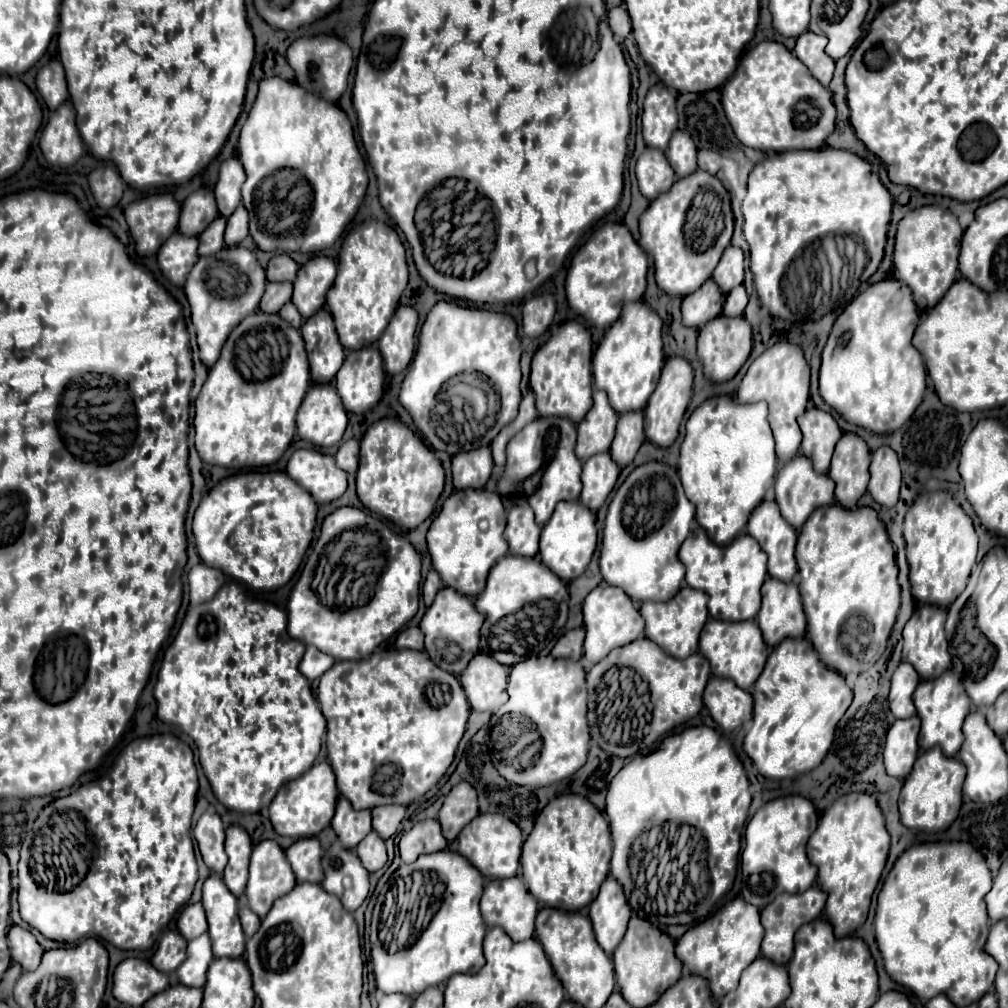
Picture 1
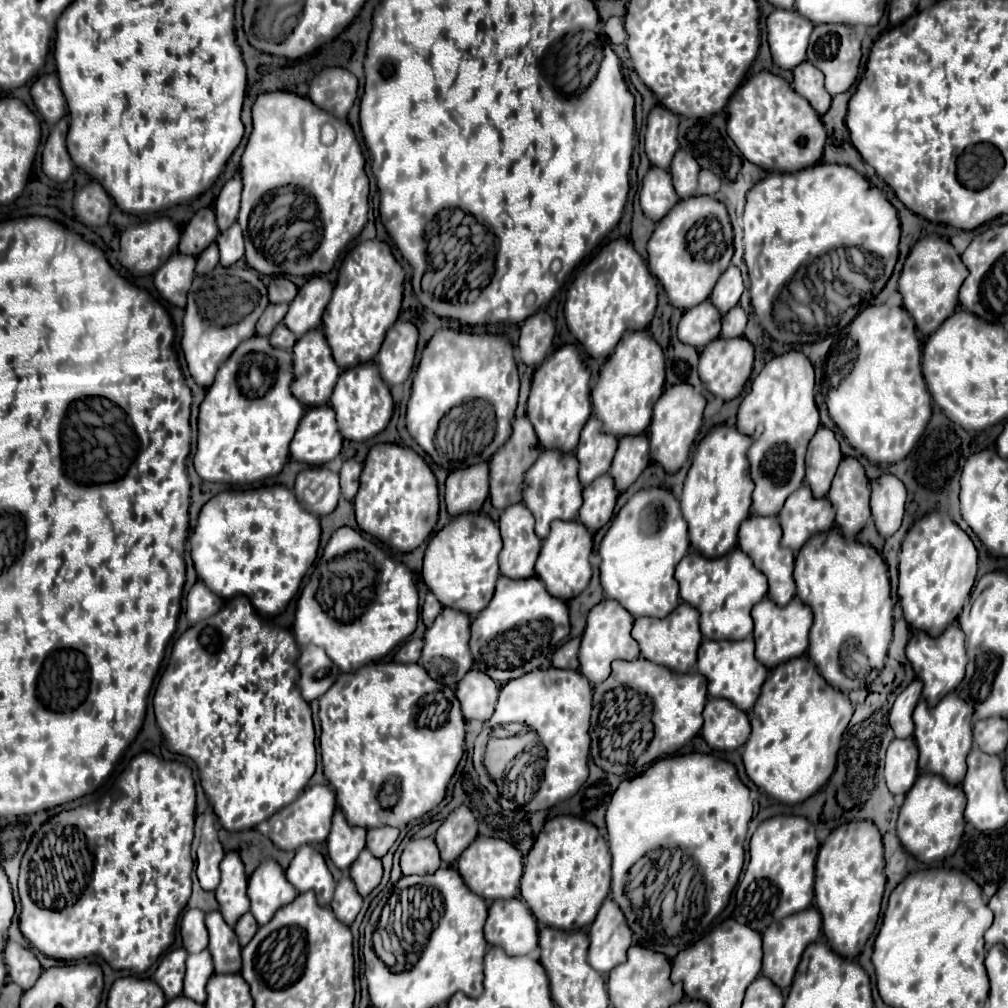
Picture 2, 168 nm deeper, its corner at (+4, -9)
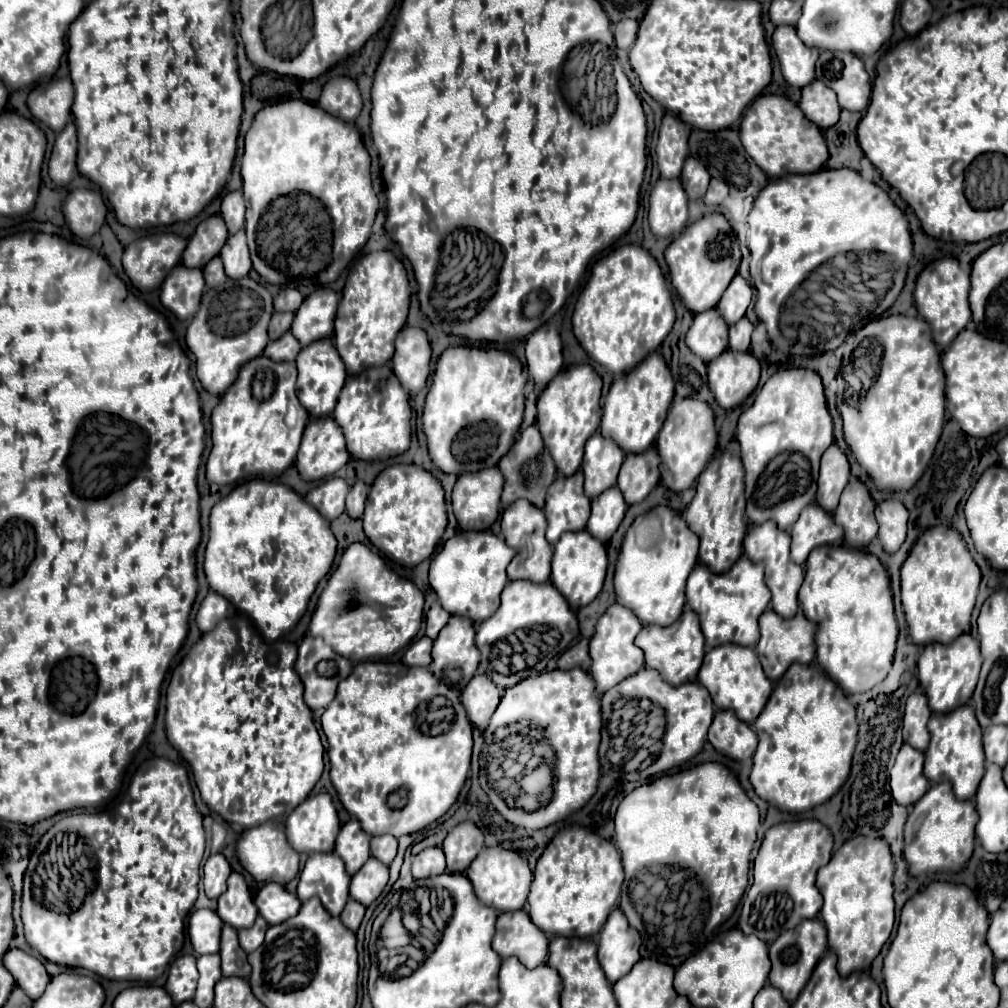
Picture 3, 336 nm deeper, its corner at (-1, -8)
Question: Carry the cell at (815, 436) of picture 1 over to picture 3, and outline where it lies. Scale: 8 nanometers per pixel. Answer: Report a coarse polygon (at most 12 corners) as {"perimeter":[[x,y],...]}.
{"perimeter":[[833,443],[817,481],[817,505],[829,515],[849,481],[849,463]]}

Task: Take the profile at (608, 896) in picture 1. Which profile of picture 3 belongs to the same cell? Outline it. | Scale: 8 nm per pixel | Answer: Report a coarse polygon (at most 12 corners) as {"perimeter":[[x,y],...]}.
{"perimeter":[[613,909],[599,933],[599,963],[617,983],[641,959],[641,937]]}

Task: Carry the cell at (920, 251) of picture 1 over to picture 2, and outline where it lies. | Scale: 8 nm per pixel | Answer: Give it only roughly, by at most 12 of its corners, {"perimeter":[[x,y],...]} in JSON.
{"perimeter":[[920,238],[898,278],[926,338],[958,306],[966,278],[944,238]]}

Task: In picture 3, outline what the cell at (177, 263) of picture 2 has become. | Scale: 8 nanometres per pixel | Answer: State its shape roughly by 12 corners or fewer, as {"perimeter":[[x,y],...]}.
{"perimeter":[[179,265],[163,283],[161,303],[177,319],[197,313],[201,269]]}

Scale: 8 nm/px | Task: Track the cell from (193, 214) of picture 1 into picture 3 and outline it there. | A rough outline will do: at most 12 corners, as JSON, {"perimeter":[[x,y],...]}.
{"perimeter":[[219,215],[199,223],[183,265],[203,269],[221,253],[227,227]]}

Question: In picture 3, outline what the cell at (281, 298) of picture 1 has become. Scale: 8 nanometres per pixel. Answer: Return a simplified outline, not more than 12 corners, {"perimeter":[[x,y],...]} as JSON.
{"perimeter":[[273,313],[269,339],[291,329],[293,313]]}

